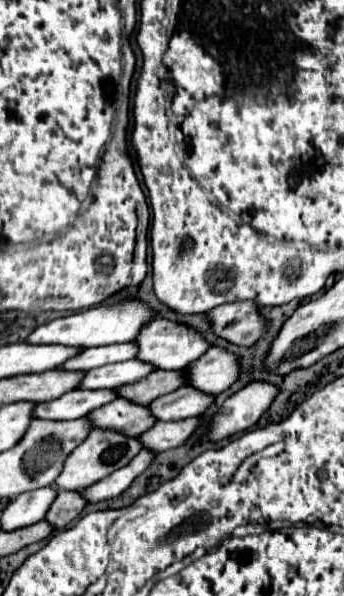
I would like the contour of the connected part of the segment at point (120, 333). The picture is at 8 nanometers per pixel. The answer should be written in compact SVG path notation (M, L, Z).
M125 300L115 306L95 306L89 310L81 310L57 320L51 320L47 324L37 326L29 338L27 344L63 344L63 346L75 346L75 348L91 348L91 346L105 346L115 342L133 342L137 332L157 318L151 308L141 300Z

